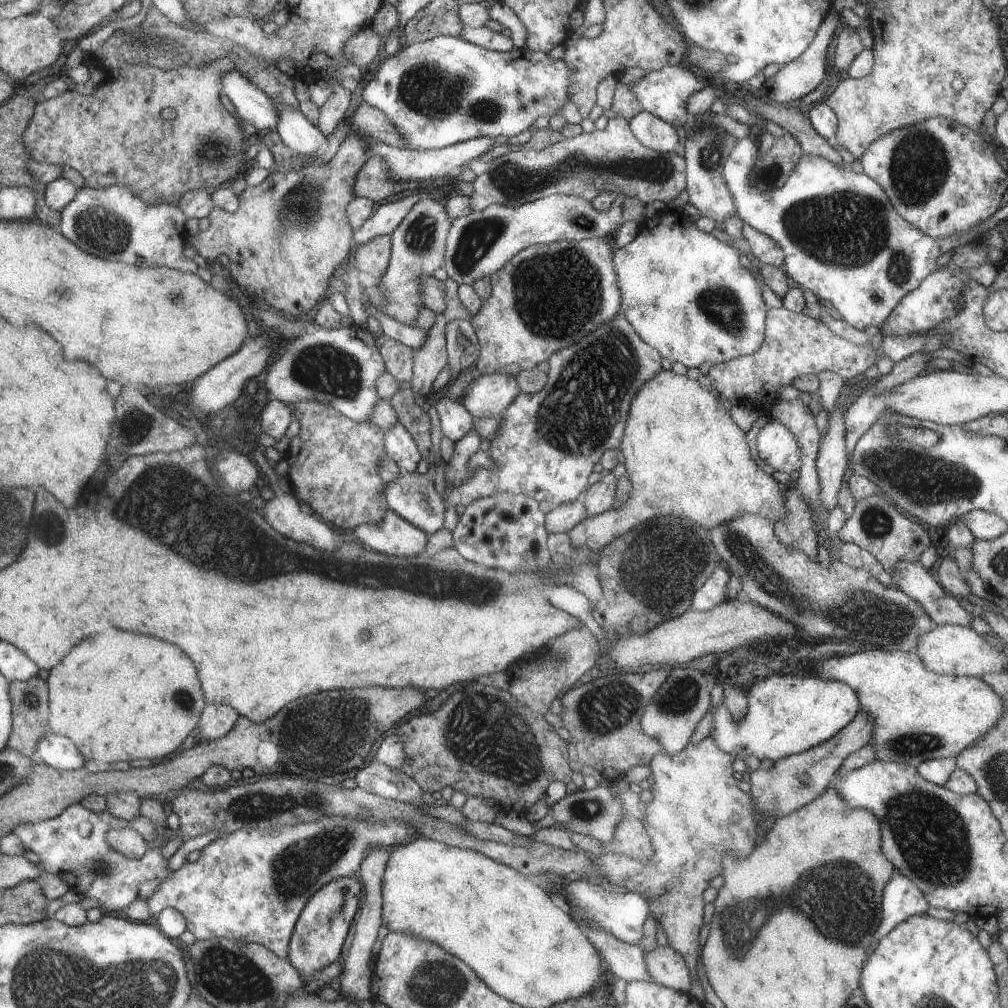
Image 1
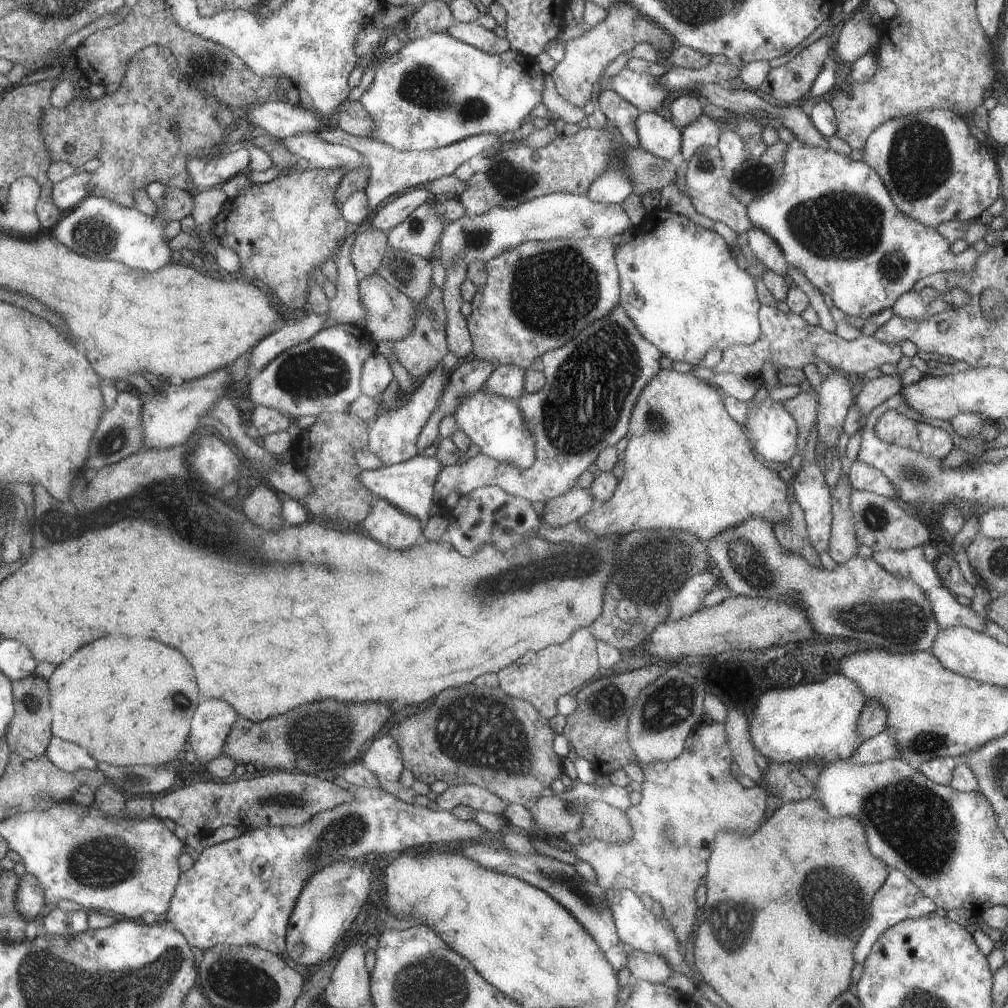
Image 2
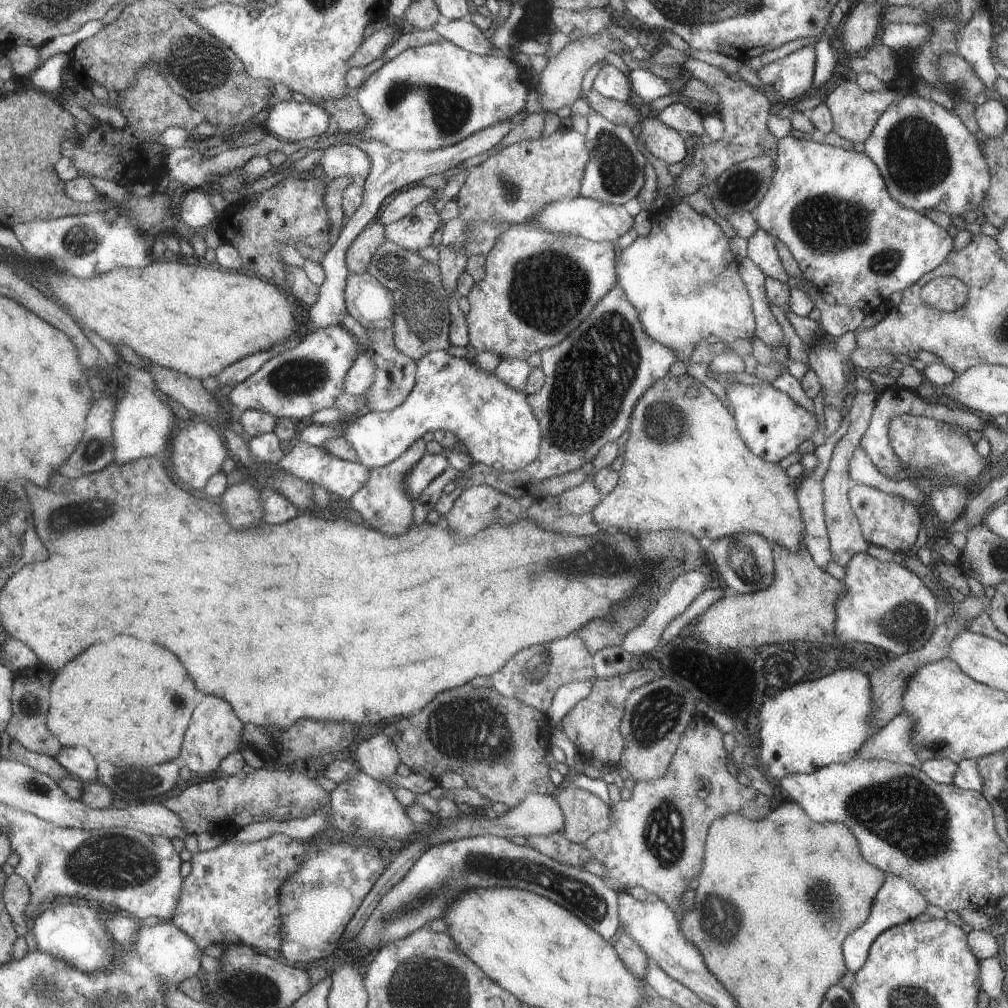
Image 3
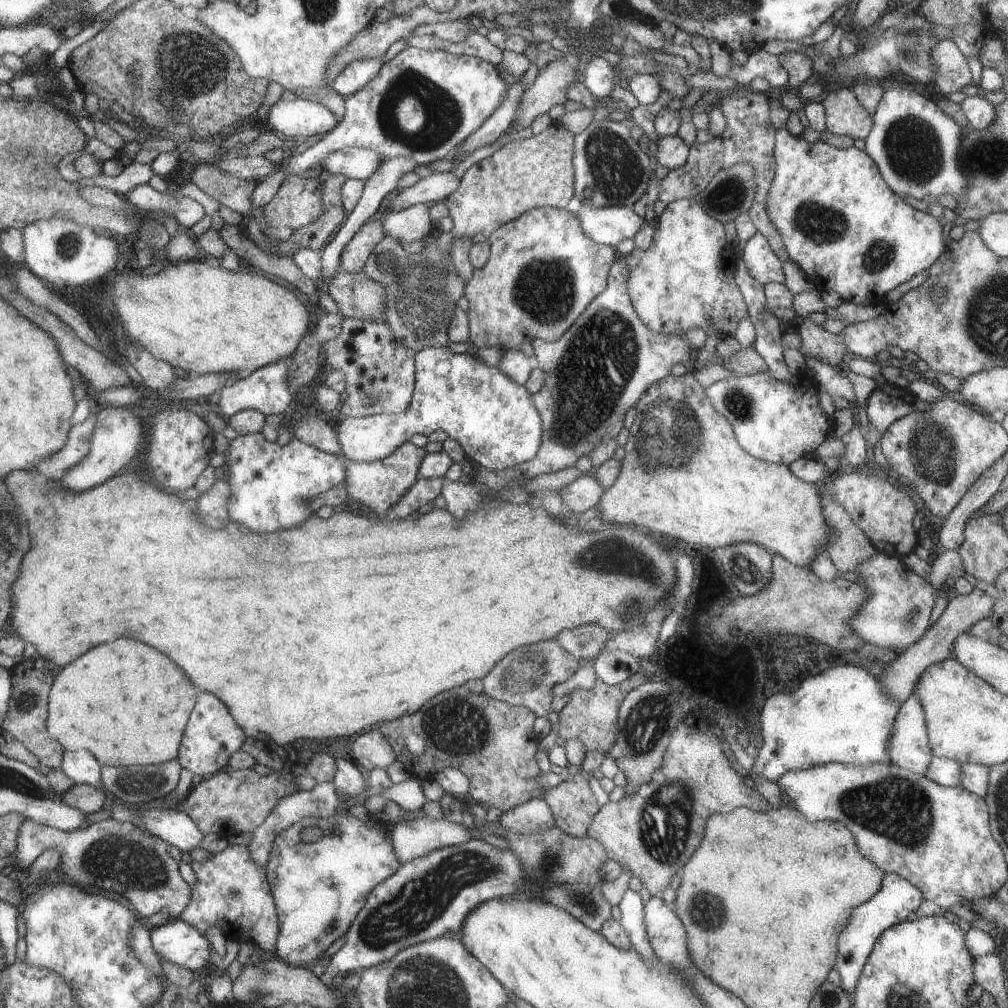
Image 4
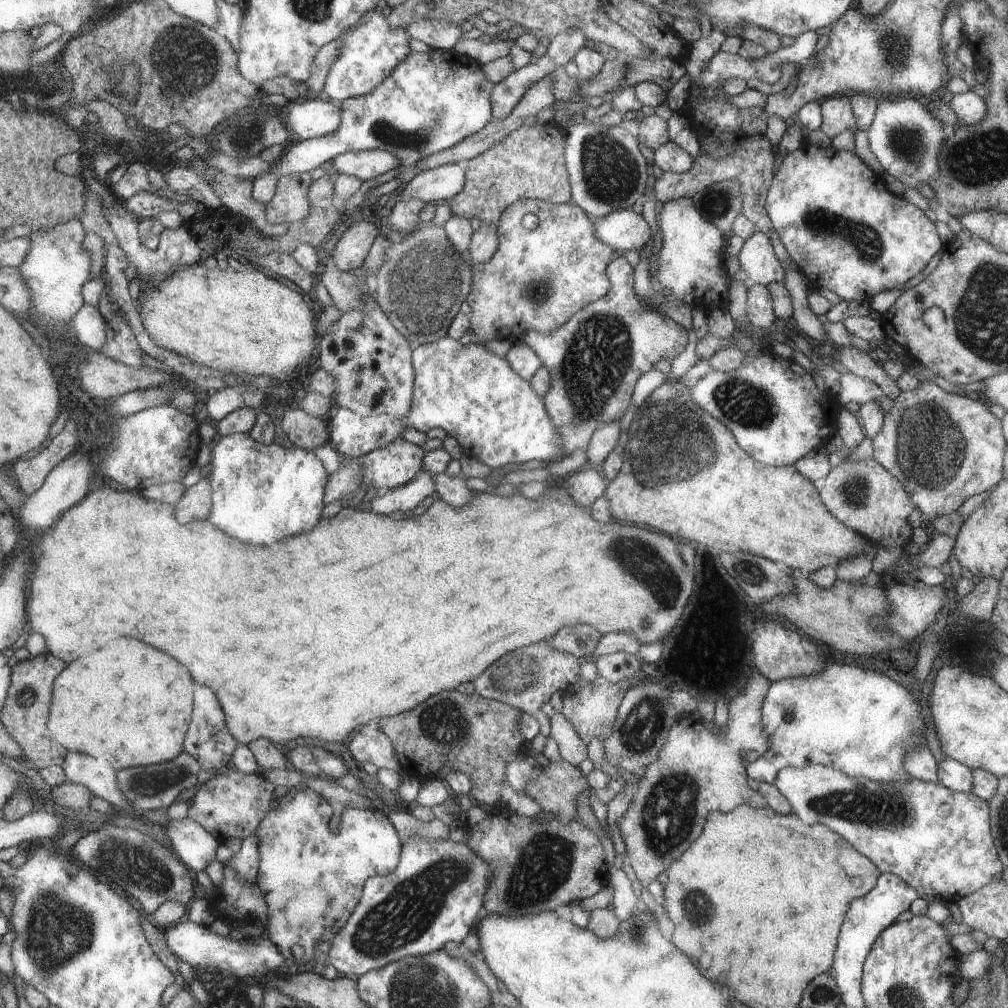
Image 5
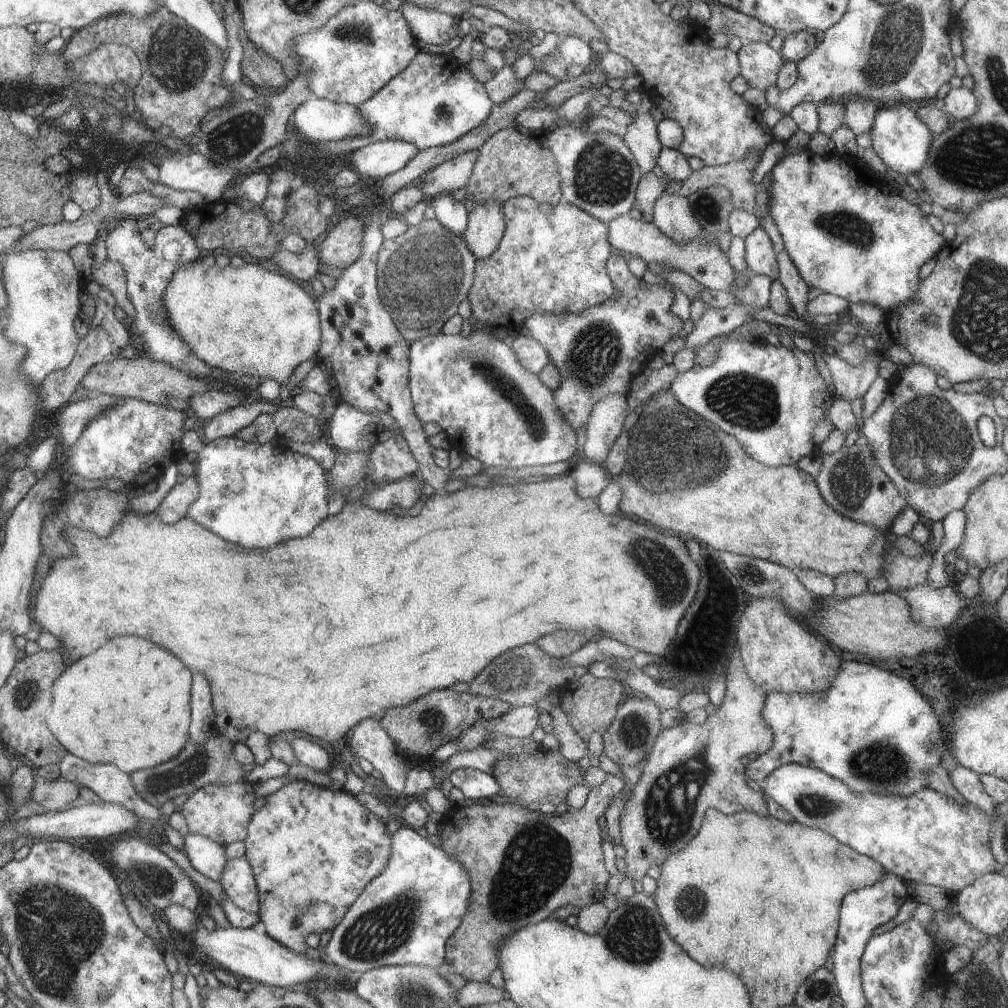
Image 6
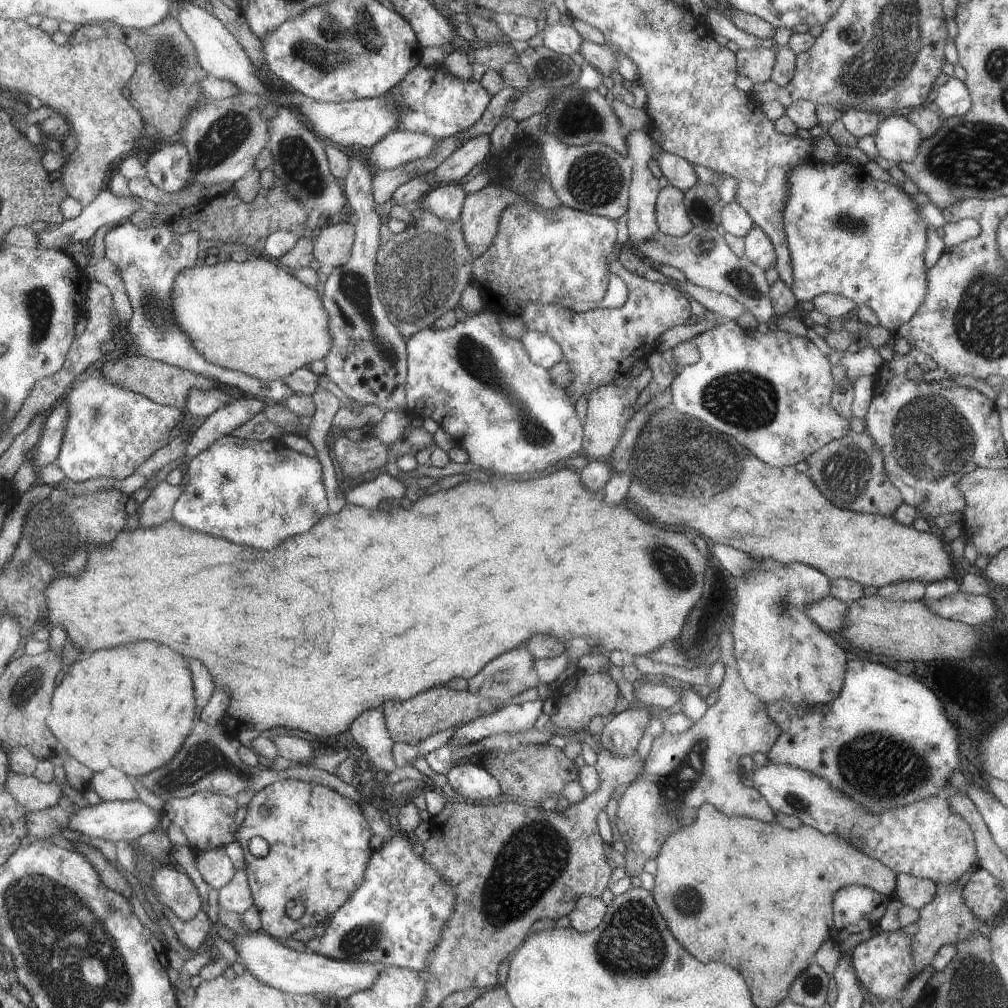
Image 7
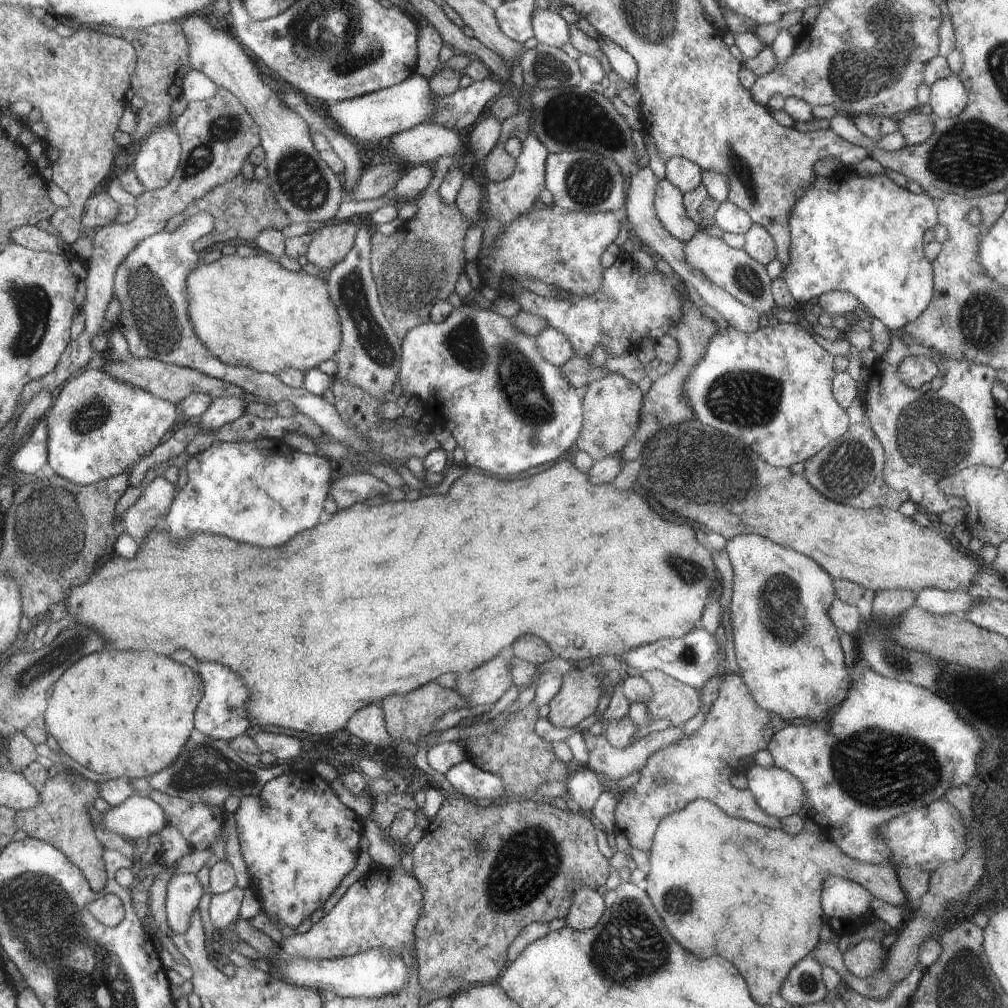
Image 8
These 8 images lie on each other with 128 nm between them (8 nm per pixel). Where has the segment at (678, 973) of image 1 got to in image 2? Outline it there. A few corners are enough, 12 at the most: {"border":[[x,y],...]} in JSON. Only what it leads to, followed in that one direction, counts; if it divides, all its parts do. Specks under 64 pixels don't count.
{"border":[[630,948],[632,981],[664,985],[674,970],[656,952]]}

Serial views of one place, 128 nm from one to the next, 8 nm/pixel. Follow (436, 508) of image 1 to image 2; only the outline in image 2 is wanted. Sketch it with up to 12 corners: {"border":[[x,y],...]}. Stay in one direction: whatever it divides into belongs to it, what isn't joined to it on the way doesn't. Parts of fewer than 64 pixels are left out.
{"border":[[435,456],[362,469],[358,478],[376,497],[425,526],[438,511]]}

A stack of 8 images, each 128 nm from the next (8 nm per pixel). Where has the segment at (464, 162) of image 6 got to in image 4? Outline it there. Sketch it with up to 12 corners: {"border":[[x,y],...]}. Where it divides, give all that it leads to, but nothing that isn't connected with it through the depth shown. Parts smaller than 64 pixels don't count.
{"border":[[451,173],[419,178],[400,190],[391,212],[417,204],[434,204],[450,196],[460,185]]}

